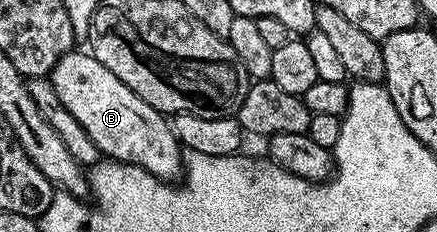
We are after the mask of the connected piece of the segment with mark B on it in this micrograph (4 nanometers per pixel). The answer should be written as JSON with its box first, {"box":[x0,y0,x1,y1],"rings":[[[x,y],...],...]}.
{"box":[48,48,184,183],"rings":[[[75,48],[69,54],[59,60],[54,65],[54,70],[48,75],[52,88],[55,89],[56,96],[60,98],[60,103],[76,118],[76,123],[84,128],[84,132],[91,137],[102,156],[115,162],[126,162],[130,166],[144,168],[152,176],[161,178],[163,182],[173,183],[174,177],[181,175],[184,170],[184,150],[180,145],[174,127],[168,121],[167,115],[160,113],[156,108],[144,104],[128,84],[124,84],[100,60],[96,60],[93,54],[83,52]]]}

